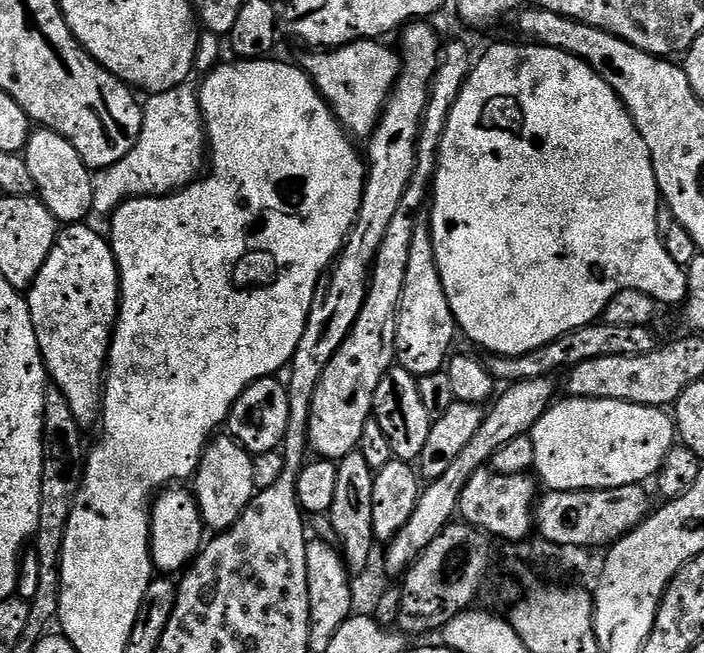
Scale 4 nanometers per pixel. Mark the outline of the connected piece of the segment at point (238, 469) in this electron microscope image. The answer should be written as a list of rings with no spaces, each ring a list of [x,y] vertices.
[[[222,434],[215,437],[204,449],[203,458],[194,478],[194,495],[205,527],[221,533],[232,528],[256,493],[253,474],[253,457],[236,440]]]

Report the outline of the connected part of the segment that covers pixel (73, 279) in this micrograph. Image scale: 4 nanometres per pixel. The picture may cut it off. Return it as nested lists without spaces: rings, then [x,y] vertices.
[[[84,222],[70,224],[57,235],[54,250],[50,258],[46,258],[46,266],[38,270],[38,278],[34,278],[26,292],[34,334],[38,338],[38,350],[44,359],[49,381],[62,390],[66,402],[70,402],[70,411],[84,430],[89,430],[95,424],[97,427],[102,416],[108,347],[112,345],[112,330],[120,315],[120,271],[111,243],[88,226]]]

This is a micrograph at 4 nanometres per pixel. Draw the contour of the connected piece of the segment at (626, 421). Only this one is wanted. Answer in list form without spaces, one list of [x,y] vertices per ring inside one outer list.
[[[562,400],[553,403],[546,414],[538,418],[530,433],[534,442],[534,472],[548,492],[586,491],[645,483],[646,479],[649,481],[660,471],[666,454],[677,439],[673,417],[669,413],[667,416],[664,408],[647,408],[641,404],[617,400]]]

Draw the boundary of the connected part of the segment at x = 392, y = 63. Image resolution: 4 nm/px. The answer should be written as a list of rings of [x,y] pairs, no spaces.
[[[361,38],[342,48],[316,50],[308,55],[312,56],[302,61],[302,67],[332,107],[332,113],[353,137],[371,137],[402,71],[399,55],[376,38]]]

